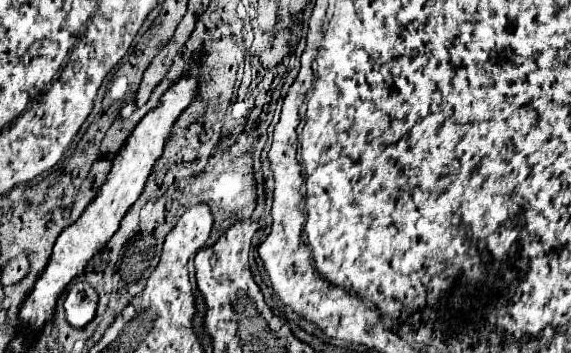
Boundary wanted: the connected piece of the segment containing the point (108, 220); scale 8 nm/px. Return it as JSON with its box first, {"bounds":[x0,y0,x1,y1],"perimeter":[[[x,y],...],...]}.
{"bounds":[21,76,199,334],"perimeter":[[[183,76],[179,82],[175,82],[161,98],[161,104],[151,110],[133,130],[133,134],[129,136],[127,144],[123,146],[123,150],[117,154],[115,164],[111,168],[111,174],[107,176],[107,182],[101,186],[97,198],[87,206],[87,210],[83,212],[83,216],[67,226],[61,236],[55,242],[53,248],[53,256],[45,268],[45,272],[39,276],[39,280],[35,282],[33,292],[29,292],[23,308],[21,308],[21,324],[33,326],[33,334],[37,334],[39,330],[43,330],[45,322],[53,316],[55,312],[55,302],[57,296],[65,290],[65,286],[83,272],[85,264],[91,260],[91,256],[101,250],[107,240],[117,232],[121,218],[125,216],[125,212],[131,208],[131,204],[139,198],[139,194],[143,192],[143,186],[153,170],[153,164],[157,162],[157,158],[163,154],[165,142],[169,138],[169,132],[175,124],[175,120],[181,116],[181,112],[191,104],[191,100],[195,98],[199,88],[199,80],[197,76]]]}

